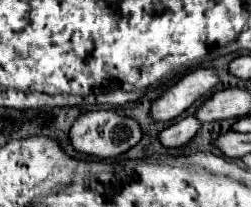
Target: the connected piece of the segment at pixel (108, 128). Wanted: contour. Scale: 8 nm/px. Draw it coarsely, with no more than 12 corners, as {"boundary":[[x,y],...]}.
{"boundary":[[117,111],[83,113],[77,151],[101,159],[135,147],[141,125]]}

